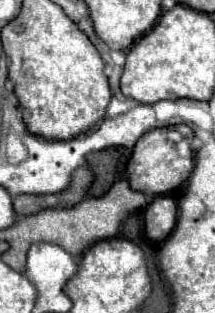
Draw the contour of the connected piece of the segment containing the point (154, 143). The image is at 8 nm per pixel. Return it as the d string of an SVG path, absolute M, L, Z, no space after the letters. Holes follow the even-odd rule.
M176 124L172 128L154 128L146 132L134 146L132 158L128 162L130 172L130 188L148 196L168 194L176 190L192 172L192 150L190 142L194 140L194 132L186 124ZM172 134L176 138L172 138Z

